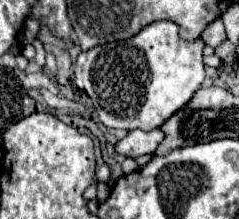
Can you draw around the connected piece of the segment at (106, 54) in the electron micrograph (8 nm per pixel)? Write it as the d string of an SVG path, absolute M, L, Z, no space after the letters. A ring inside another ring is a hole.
M160 20L154 22L146 28L142 28L136 36L124 42L110 42L102 46L94 46L86 52L80 52L74 64L74 82L76 86L90 96L94 110L100 116L100 122L108 128L120 128L120 130L154 130L160 128L176 110L182 110L190 100L196 90L202 88L202 82L206 78L204 70L204 54L202 54L204 42L194 40L188 42L180 36L180 28L174 22Z

